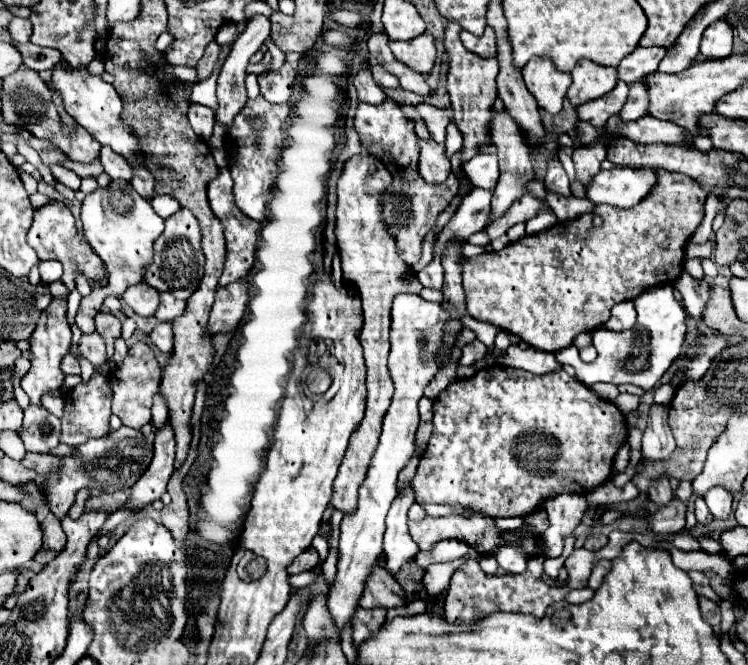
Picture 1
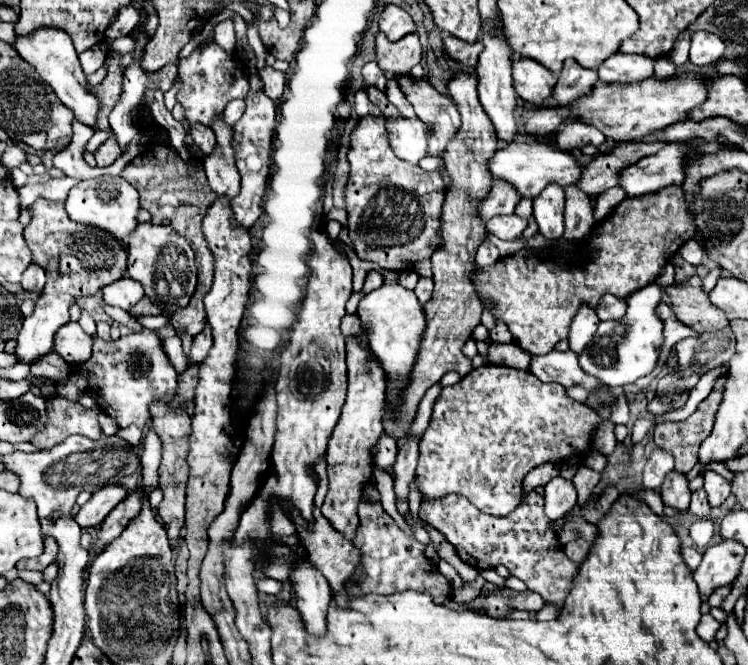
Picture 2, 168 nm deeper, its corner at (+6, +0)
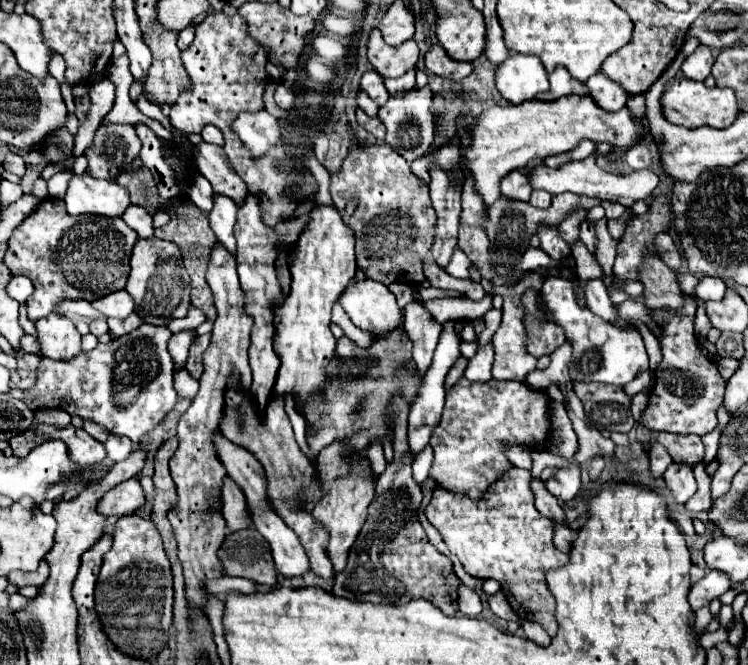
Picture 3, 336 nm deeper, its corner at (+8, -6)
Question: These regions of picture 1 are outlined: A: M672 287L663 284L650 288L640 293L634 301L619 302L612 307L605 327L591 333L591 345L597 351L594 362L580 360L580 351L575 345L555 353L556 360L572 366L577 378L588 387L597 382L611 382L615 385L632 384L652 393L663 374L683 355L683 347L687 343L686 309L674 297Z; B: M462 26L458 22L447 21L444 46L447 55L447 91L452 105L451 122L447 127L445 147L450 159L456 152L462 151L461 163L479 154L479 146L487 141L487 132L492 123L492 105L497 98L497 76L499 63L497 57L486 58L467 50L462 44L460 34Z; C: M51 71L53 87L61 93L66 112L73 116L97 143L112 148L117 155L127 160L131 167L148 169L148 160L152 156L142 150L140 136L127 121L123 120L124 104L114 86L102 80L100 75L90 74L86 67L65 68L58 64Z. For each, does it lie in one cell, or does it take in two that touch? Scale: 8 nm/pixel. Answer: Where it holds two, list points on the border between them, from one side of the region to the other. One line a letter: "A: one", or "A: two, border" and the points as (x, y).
A: two, border (633, 301), (636, 320), (631, 328), (624, 331), (614, 331), (605, 328)
B: two, border (451, 121), (459, 128), (463, 137), (461, 150)
C: one

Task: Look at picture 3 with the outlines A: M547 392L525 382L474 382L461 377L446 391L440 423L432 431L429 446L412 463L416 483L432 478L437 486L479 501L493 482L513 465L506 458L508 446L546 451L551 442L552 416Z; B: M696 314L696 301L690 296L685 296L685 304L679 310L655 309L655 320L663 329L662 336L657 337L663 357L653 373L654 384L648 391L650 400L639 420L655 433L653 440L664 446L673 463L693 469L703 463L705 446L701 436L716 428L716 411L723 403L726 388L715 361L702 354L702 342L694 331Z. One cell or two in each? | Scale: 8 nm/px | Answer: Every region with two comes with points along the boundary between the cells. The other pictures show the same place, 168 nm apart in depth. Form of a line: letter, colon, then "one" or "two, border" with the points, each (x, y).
A: two, border (429, 446), (432, 451), (432, 461), (428, 471), (429, 476)
B: two, border (654, 432), (660, 430), (675, 433), (697, 433), (700, 436)

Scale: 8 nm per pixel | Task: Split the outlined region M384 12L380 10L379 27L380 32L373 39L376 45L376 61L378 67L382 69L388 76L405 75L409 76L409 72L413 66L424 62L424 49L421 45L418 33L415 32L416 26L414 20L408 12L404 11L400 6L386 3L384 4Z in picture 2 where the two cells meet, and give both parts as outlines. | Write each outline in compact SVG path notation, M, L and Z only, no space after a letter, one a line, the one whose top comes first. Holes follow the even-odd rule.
M386 3L384 12L380 10L379 27L390 42L397 42L417 29L414 20L400 6Z
M380 31L373 42L376 45L378 67L388 76L409 76L413 66L424 62L424 49L417 32L408 34L397 42L390 42Z

